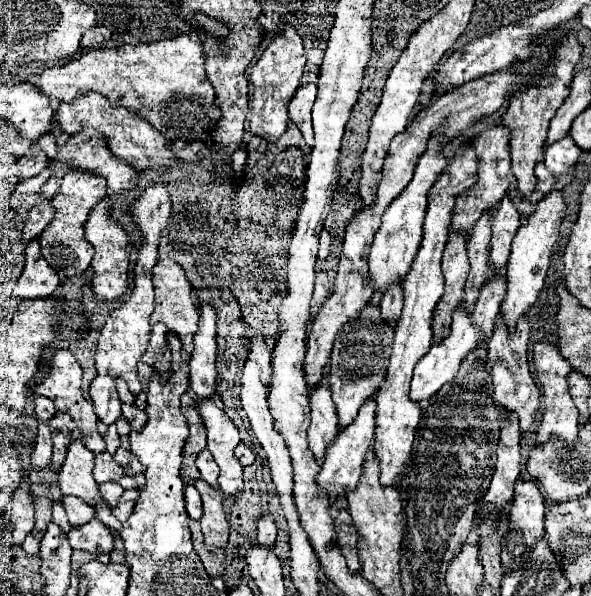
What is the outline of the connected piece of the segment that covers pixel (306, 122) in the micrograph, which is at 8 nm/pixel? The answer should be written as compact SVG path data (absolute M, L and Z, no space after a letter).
M306 84L296 90L296 94L288 106L290 120L300 128L300 132L304 134L304 138L310 146L314 144L314 132L312 132L312 120L310 120L314 100L316 100L316 84Z

